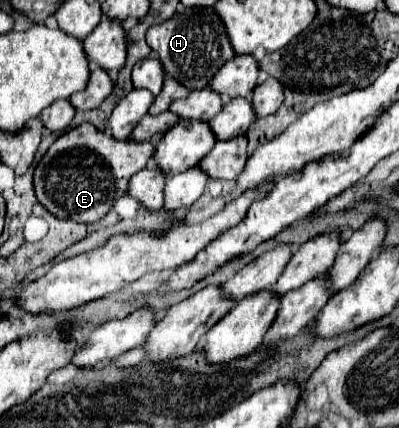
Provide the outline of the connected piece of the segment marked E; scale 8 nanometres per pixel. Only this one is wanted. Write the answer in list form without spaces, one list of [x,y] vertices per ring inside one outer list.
[[[81,123],[65,131],[39,161],[33,175],[35,195],[59,219],[95,223],[111,211],[115,199],[125,195],[127,181],[147,165],[153,151],[151,143],[111,139],[111,133],[99,131],[93,123]]]

